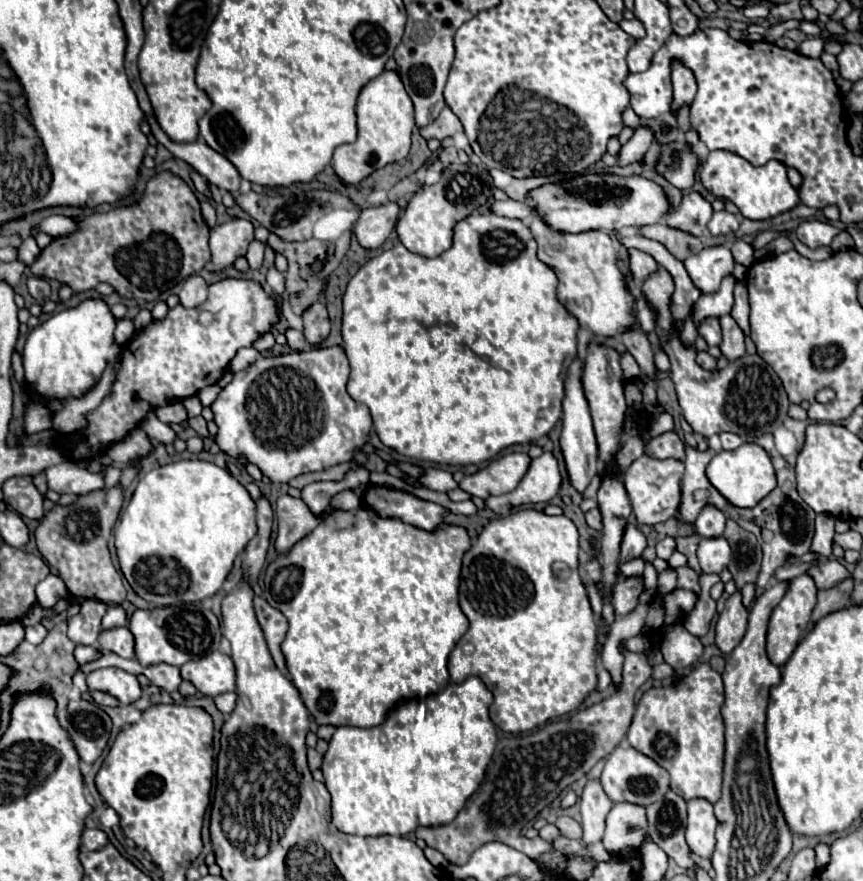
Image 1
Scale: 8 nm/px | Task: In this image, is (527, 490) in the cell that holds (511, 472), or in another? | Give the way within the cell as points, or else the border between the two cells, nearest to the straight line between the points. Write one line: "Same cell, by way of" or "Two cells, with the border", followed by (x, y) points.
Two cells, with the border (484, 501), (491, 496), (500, 496), (515, 490), (523, 476), (527, 473), (532, 460)

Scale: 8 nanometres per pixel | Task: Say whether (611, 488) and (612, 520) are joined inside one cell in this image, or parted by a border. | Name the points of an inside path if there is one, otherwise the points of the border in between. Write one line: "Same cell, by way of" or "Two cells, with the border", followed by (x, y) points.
Same cell, by way of (609, 504), (609, 519)

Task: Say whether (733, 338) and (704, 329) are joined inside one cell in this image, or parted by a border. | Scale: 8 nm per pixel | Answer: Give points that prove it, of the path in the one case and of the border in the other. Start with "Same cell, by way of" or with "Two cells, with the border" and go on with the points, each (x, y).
Two cells, with the border (719, 319), (721, 323), (721, 328), (723, 329), (722, 342), (720, 343), (719, 347)

